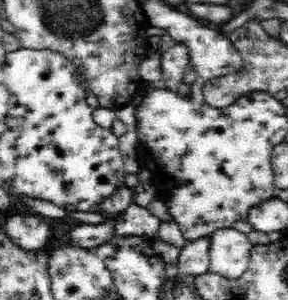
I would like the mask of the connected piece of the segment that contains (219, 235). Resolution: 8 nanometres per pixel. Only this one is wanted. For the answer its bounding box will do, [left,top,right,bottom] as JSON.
[209,229,257,279]

